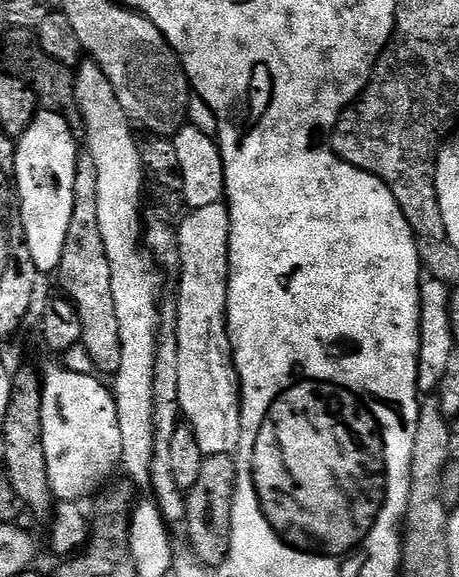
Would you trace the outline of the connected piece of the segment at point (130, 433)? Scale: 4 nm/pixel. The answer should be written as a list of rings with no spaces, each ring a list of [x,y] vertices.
[[[93,60],[83,61],[77,67],[74,94],[78,102],[79,115],[86,126],[85,143],[96,158],[98,167],[97,217],[100,222],[100,234],[106,243],[108,262],[112,266],[112,296],[116,298],[116,318],[120,322],[120,366],[112,376],[112,391],[116,402],[116,418],[120,422],[121,467],[124,472],[126,468],[127,474],[131,476],[129,479],[135,485],[146,486],[150,484],[150,467],[154,461],[154,375],[160,339],[158,303],[162,300],[162,276],[154,269],[155,257],[144,247],[142,191],[146,188],[148,169],[142,162],[140,140],[139,137],[134,137],[135,129],[130,117],[120,105],[112,82]]]

